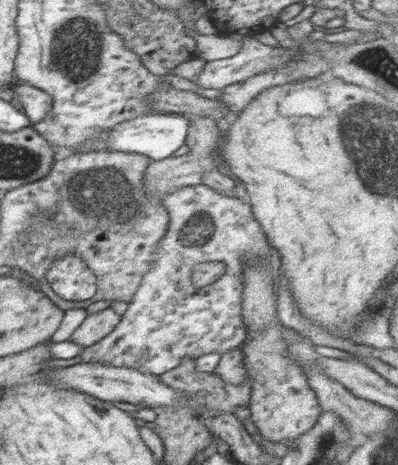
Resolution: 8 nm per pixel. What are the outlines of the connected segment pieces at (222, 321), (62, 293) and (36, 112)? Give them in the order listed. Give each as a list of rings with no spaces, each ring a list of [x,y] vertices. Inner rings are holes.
[[[200,183],[166,194],[163,204],[169,212],[169,227],[157,245],[158,252],[153,253],[151,269],[128,302],[121,322],[110,334],[81,350],[82,363],[125,366],[159,375],[178,366],[182,358],[224,354],[245,342],[247,326],[241,314],[245,264],[251,255],[275,261],[248,200],[225,196]],[[206,262],[222,262],[226,272],[204,288],[192,286],[194,266]]]
[[[68,255],[51,262],[45,274],[55,293],[64,300],[88,300],[96,294],[95,272],[78,255]]]
[[[20,81],[13,86],[15,95],[14,103],[24,110],[24,114],[31,120],[32,124],[42,120],[54,109],[54,101],[46,92],[33,88]]]

